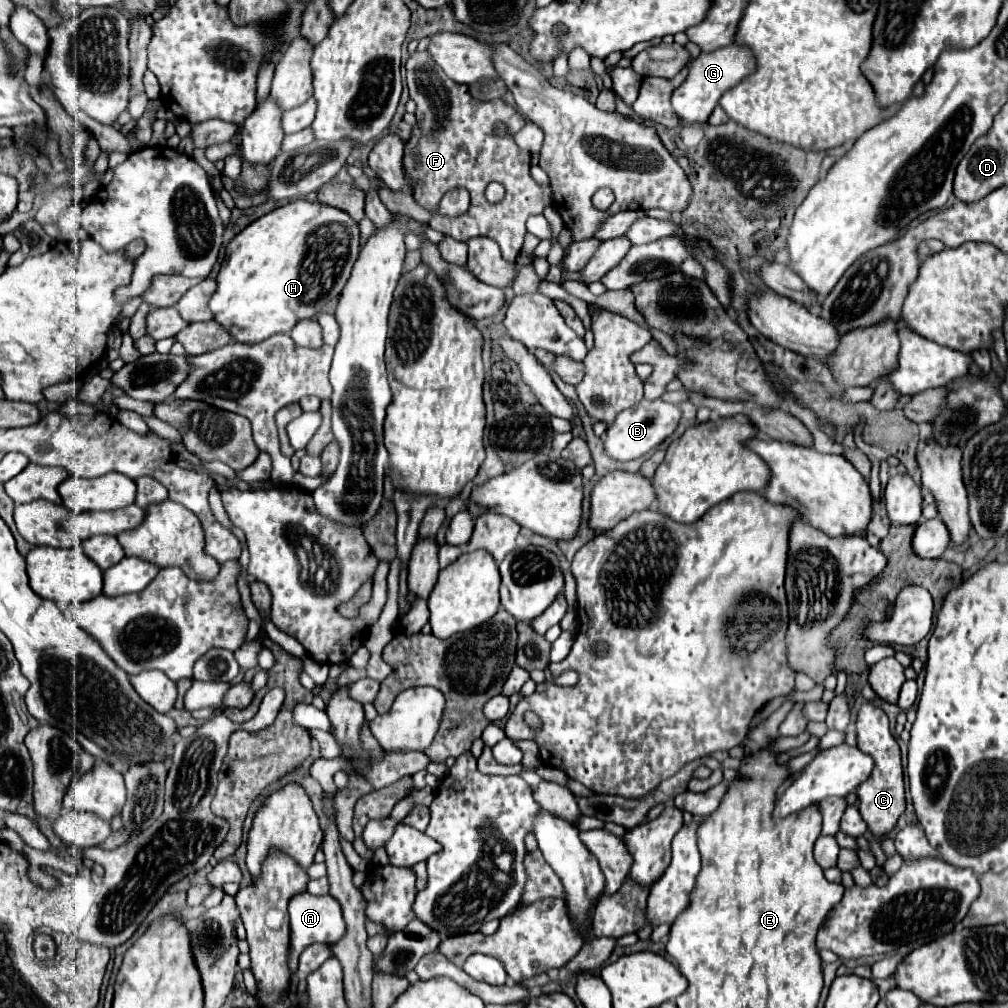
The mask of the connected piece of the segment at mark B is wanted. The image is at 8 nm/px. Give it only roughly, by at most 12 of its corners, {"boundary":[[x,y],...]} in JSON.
{"boundary":[[662,399],[622,411],[606,453],[632,461],[674,433],[682,411]]}

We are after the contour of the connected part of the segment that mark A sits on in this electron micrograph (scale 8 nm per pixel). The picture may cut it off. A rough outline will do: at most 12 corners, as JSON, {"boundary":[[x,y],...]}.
{"boundary":[[332,895],[290,899],[290,973],[308,945],[344,935]]}

